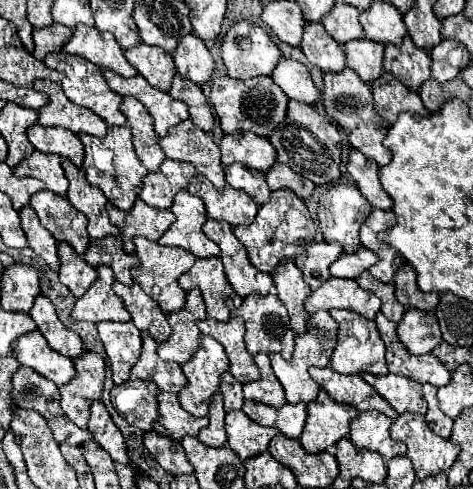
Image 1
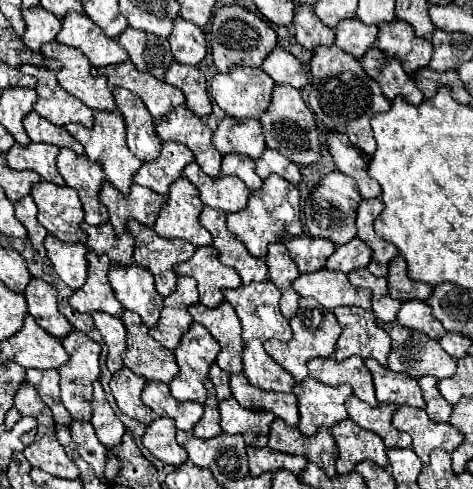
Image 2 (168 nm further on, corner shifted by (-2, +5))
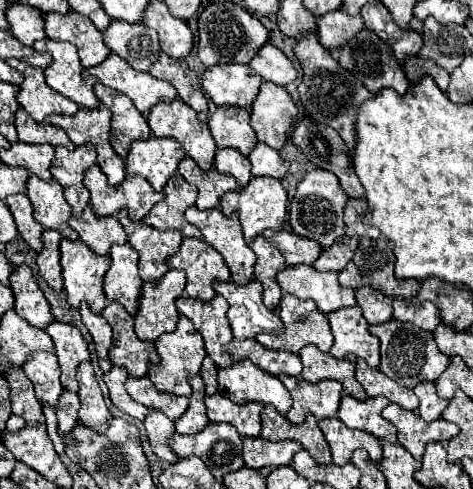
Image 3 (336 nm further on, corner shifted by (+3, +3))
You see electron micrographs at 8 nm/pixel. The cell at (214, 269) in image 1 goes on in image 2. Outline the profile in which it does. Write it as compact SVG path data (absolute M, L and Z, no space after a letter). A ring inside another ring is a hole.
M198 247L194 257L186 263L176 265L174 269L178 275L190 275L198 283L200 303L206 307L216 307L224 303L222 289L230 287L236 289L242 285L240 277L234 273L234 269L228 269L218 261L216 249L210 247Z

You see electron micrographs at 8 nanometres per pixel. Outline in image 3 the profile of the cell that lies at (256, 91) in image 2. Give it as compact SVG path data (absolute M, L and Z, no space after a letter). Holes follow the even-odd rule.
M213 65L201 77L203 89L215 105L249 109L263 79L249 65Z

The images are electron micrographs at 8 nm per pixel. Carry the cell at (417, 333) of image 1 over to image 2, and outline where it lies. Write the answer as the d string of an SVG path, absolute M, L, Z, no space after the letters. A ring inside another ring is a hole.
M404 301L402 309L398 311L398 319L396 319L402 327L420 331L424 335L428 335L430 339L440 339L446 335L444 327L440 325L440 321L436 321L436 317L432 315L432 307L428 307L426 301Z

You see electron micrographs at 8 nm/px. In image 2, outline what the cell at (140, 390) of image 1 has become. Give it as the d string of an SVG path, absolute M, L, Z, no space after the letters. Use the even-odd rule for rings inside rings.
M124 367L118 373L114 373L114 377L110 381L110 389L112 389L112 395L116 399L118 409L124 415L128 415L128 417L132 417L144 425L150 425L152 423L152 411L140 399L146 383L148 381L144 377L136 377L130 369Z

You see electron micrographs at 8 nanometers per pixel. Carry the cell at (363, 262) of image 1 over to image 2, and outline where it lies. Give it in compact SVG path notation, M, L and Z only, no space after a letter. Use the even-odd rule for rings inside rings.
M354 237L348 245L338 247L332 257L328 259L328 269L330 271L342 271L342 273L352 273L356 269L364 269L368 267L368 263L372 261L374 253L372 249L360 241L358 237Z

